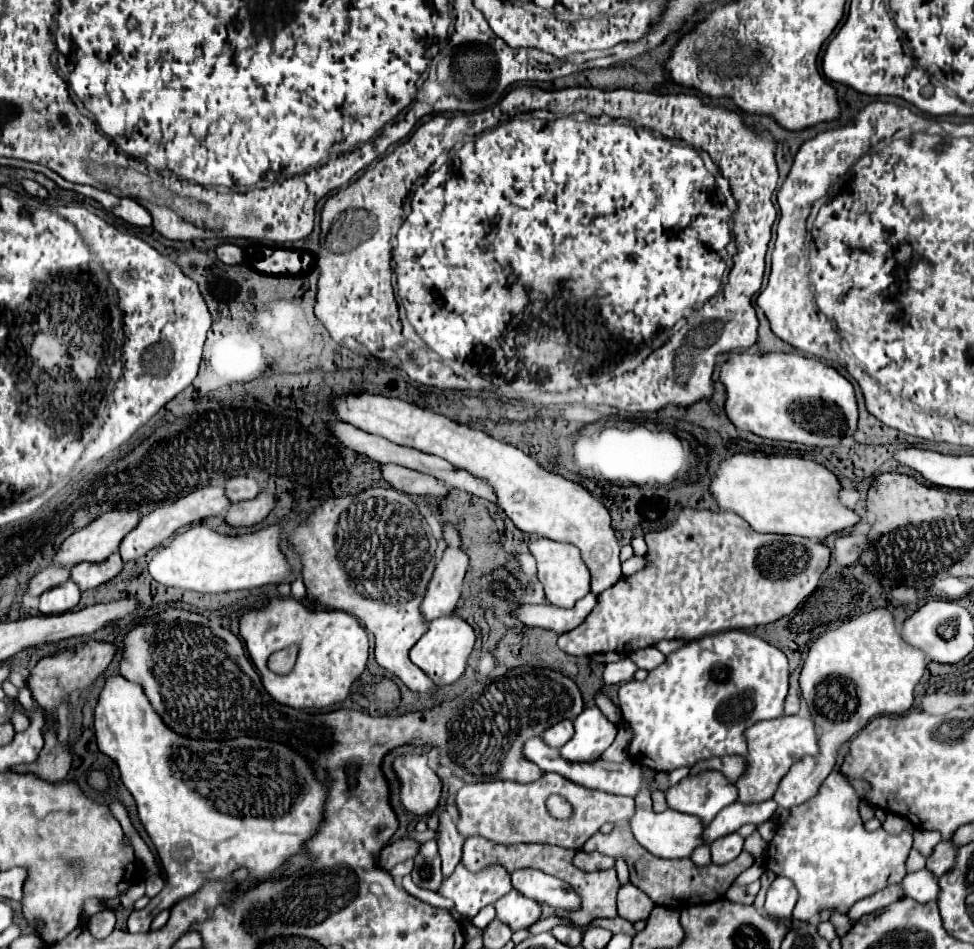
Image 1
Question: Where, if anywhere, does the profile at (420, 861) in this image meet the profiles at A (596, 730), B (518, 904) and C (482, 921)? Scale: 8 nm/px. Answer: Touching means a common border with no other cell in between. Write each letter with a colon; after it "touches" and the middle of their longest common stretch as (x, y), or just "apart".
A: apart
B: apart
C: apart

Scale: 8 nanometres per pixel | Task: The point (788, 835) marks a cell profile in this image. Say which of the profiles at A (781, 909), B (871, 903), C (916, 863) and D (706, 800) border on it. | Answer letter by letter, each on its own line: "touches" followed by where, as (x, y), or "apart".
A: touches (795, 888)
B: touches (872, 894)
C: touches (907, 859)
D: apart

